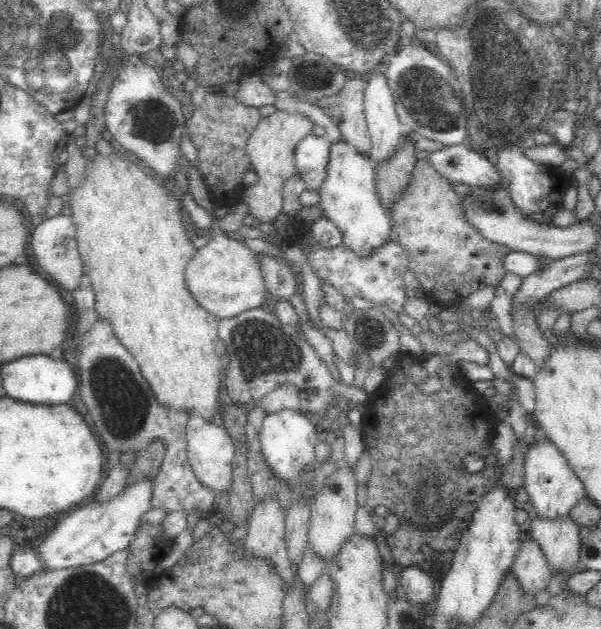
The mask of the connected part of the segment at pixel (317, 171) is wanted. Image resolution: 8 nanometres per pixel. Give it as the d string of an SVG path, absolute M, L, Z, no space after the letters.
M308 133L298 141L294 154L295 168L304 180L306 190L318 190L324 183L330 153L331 143L323 136Z

